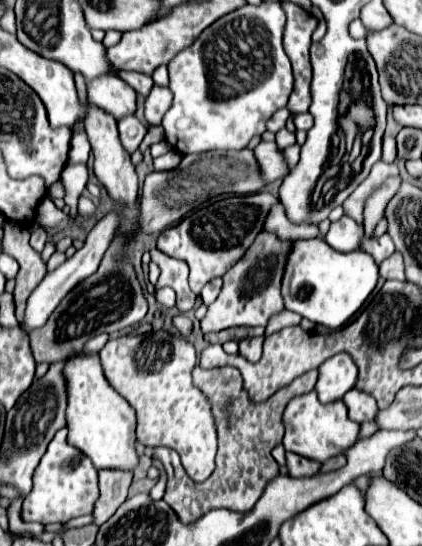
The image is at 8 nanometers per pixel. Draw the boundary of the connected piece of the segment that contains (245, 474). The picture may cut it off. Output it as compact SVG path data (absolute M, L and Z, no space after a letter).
M199 366L191 372L193 384L205 392L207 400L211 400L211 412L215 416L217 432L219 432L219 444L217 444L217 456L215 456L215 472L201 484L193 482L185 470L181 468L179 456L171 448L153 448L153 460L159 460L163 464L163 470L167 472L167 492L163 500L175 510L181 522L189 524L203 516L205 512L213 508L229 508L235 512L249 512L259 496L263 494L263 488L279 476L279 466L275 458L271 456L271 450L281 444L283 438L283 410L289 398L297 394L311 392L315 388L317 372L311 370L303 376L297 376L287 388L279 388L271 400L263 400L263 404L253 404L249 400L247 390L243 388L243 380L237 368L213 368L203 370Z

